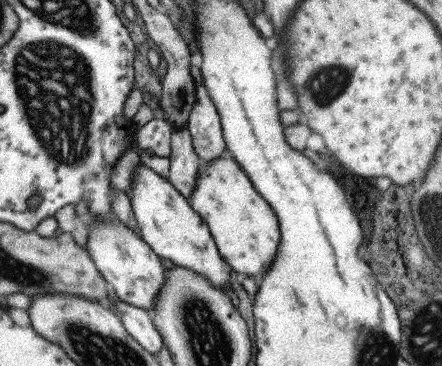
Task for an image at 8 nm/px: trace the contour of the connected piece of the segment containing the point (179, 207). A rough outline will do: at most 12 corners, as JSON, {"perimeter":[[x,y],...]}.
{"perimeter":[[140,165],[130,201],[161,259],[221,291],[234,273],[169,180]]}

